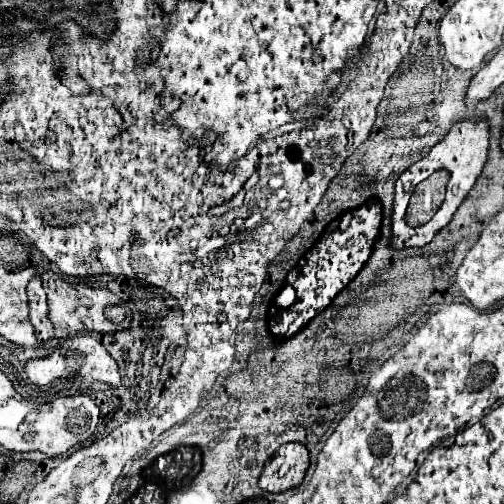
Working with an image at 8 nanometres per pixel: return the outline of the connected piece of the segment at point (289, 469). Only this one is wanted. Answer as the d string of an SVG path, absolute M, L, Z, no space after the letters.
M285 443L265 463L259 487L269 493L281 493L297 487L309 467L309 453L301 443Z

